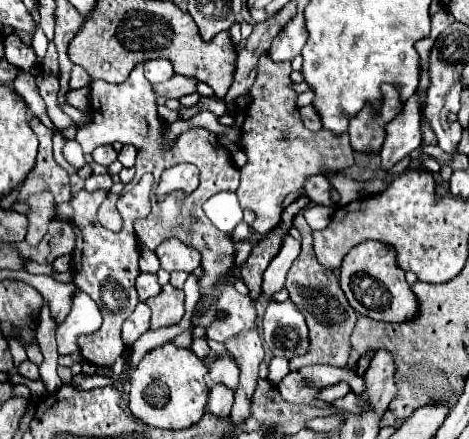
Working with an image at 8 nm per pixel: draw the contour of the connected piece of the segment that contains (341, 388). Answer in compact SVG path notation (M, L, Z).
M340 381L340 383L336 383L336 385L318 389L318 393L316 393L316 401L318 401L318 403L324 403L324 405L332 405L336 399L348 395L350 391L352 391L350 385L348 385L346 381Z

